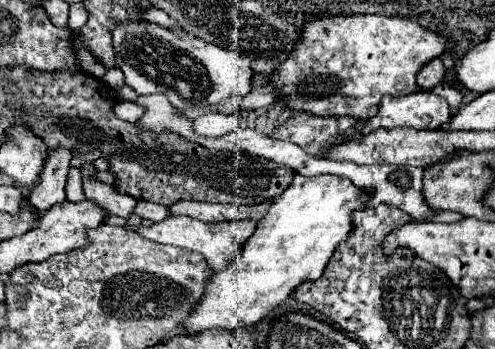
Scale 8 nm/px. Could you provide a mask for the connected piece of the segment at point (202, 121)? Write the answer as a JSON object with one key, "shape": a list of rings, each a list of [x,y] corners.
{"shape":[[[204,113],[194,119],[194,131],[204,137],[220,137],[238,129],[238,117],[232,113]]]}

